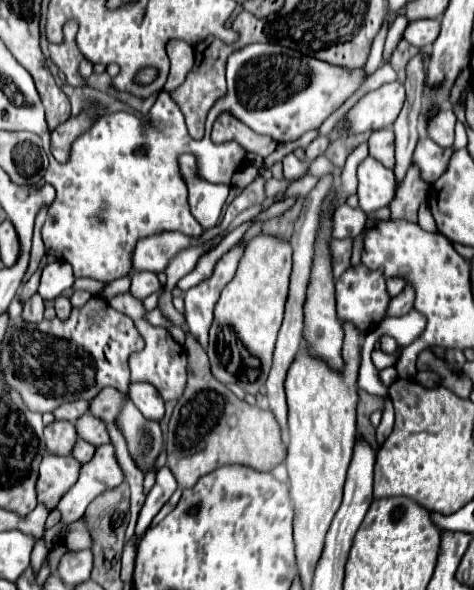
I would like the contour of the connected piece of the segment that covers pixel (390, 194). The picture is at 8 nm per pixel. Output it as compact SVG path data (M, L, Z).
M368 156L358 166L358 206L370 214L392 202L396 190L394 172Z

